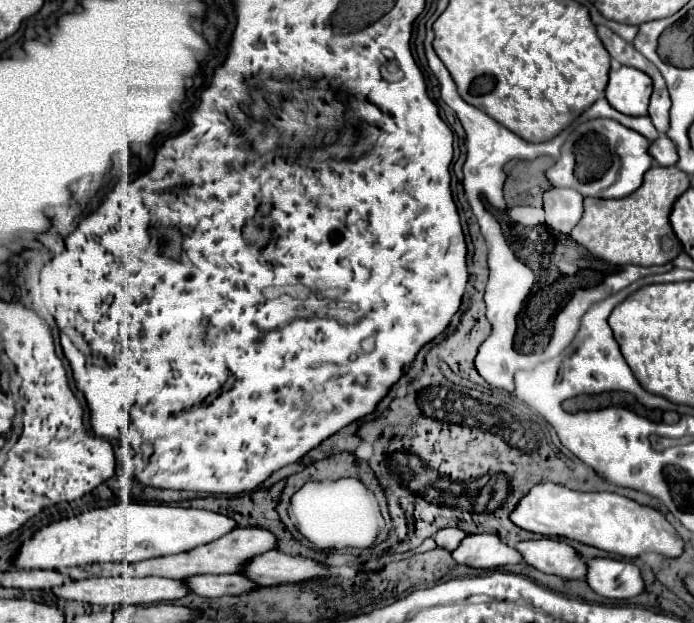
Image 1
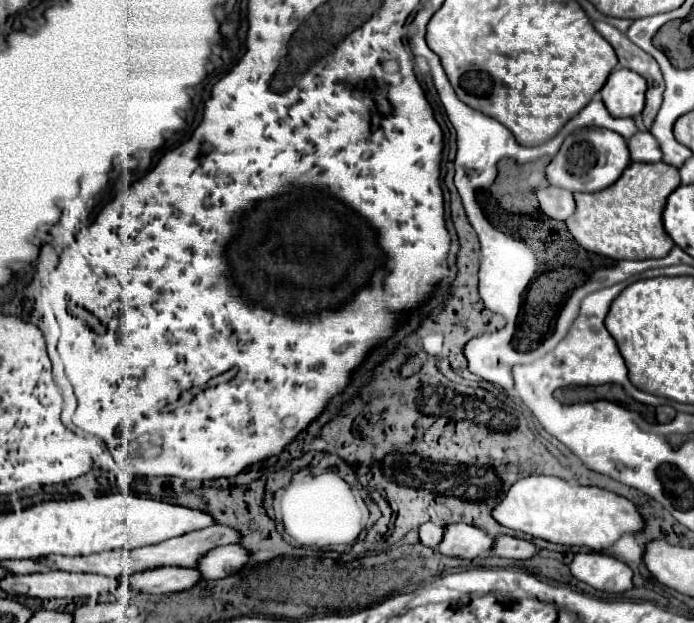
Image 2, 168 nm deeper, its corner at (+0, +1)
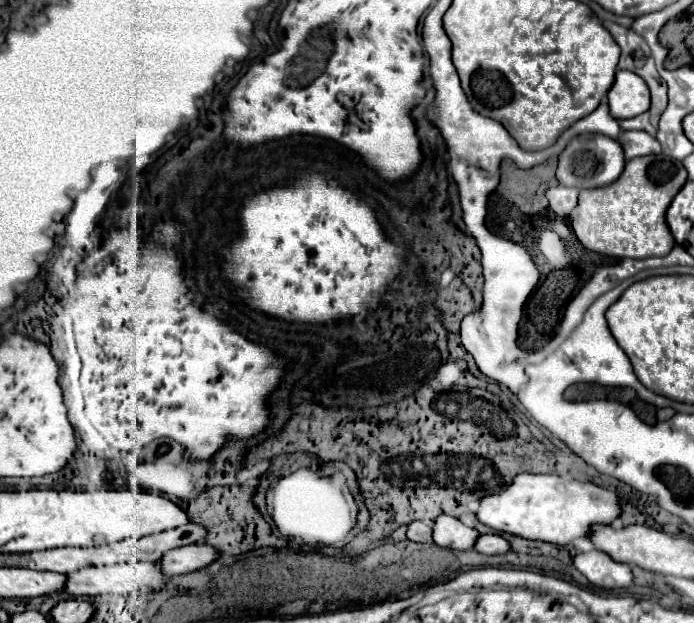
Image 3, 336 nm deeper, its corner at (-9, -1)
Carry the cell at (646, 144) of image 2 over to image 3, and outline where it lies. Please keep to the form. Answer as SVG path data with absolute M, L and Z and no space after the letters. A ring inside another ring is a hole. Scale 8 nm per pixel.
M622 131L618 141L624 149L626 159L660 153L660 143L656 141L656 137L648 135L646 131Z

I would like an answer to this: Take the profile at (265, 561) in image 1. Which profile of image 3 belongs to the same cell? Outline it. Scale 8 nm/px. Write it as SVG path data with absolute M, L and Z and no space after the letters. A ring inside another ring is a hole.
M196 543L196 545L186 545L180 549L170 549L168 553L164 553L164 557L160 557L158 567L164 575L172 577L172 575L182 575L182 573L202 569L216 559L218 559L216 549L204 543Z

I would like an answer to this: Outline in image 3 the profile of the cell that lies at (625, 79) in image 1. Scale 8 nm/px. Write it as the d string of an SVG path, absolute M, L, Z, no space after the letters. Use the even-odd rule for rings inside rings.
M618 71L612 89L608 91L610 113L616 119L636 117L650 107L648 85L632 71Z

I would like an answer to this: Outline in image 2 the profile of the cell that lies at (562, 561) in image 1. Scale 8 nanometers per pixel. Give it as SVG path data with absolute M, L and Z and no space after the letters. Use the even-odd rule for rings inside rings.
M505 535L495 541L495 547L491 549L491 553L497 557L507 557L507 559L531 559L535 557L537 547L531 541Z

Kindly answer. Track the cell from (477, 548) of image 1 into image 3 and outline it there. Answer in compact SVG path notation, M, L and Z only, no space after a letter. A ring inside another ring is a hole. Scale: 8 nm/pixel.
M440 515L432 527L432 541L448 549L458 549L458 551L472 549L476 537L478 533L472 527L466 527L464 523L460 523L456 517L450 515Z

